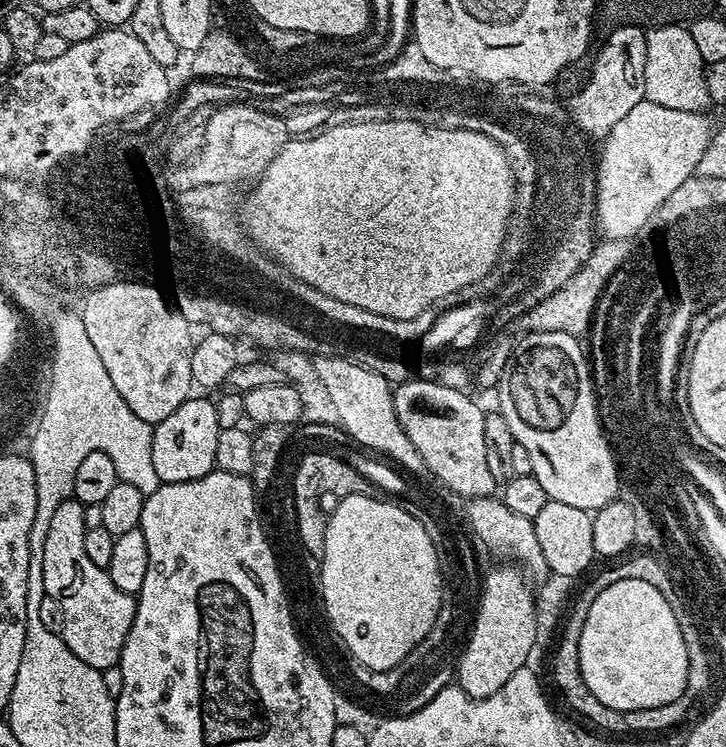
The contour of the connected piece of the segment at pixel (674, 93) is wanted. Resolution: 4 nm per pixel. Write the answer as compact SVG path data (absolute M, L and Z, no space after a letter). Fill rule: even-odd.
M679 24L649 28L644 41L646 42L644 98L650 102L658 102L658 106L670 106L670 110L704 112L710 104L704 77L706 63L699 54L689 29Z

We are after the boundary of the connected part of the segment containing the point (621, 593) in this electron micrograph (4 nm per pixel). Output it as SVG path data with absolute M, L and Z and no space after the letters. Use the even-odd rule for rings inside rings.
M626 578L606 586L606 590L594 598L594 606L590 606L590 614L586 614L586 622L582 626L580 665L582 678L586 678L586 686L590 686L590 694L594 694L602 706L610 706L615 712L646 710L677 700L686 690L688 653L674 611L664 595L650 582L639 581L638 578Z

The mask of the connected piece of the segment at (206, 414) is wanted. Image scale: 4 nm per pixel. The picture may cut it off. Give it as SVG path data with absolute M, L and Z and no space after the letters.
M195 398L184 400L182 406L170 414L170 418L155 425L152 433L152 457L160 483L190 482L213 471L217 467L215 450L218 448L220 431L217 405L212 400Z

